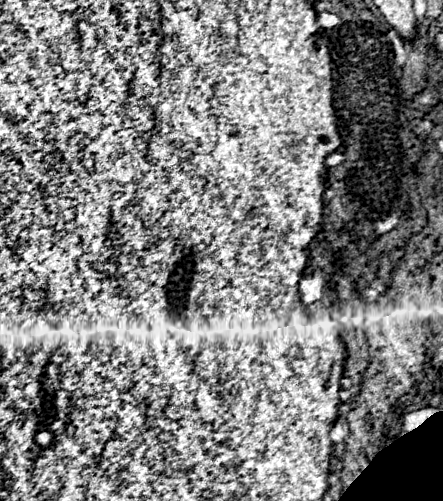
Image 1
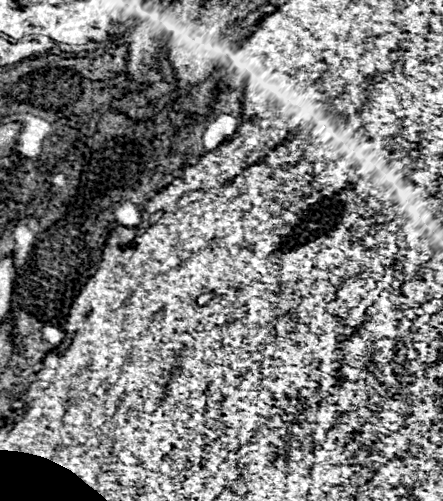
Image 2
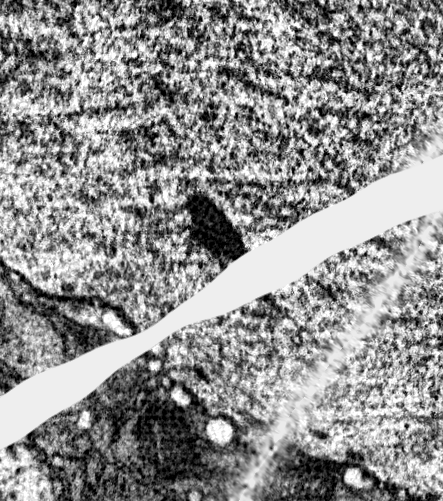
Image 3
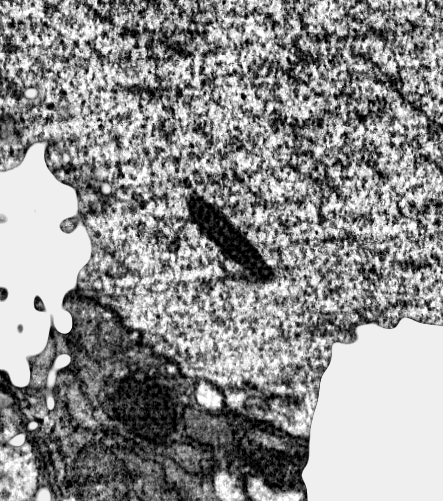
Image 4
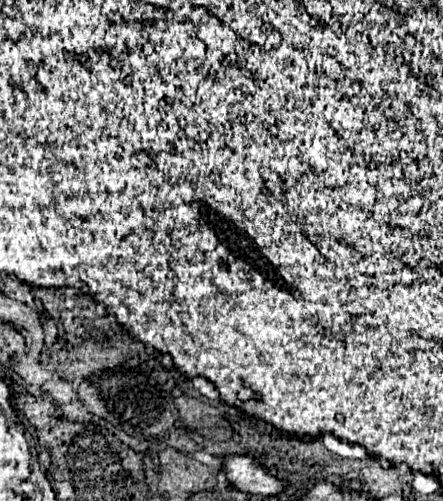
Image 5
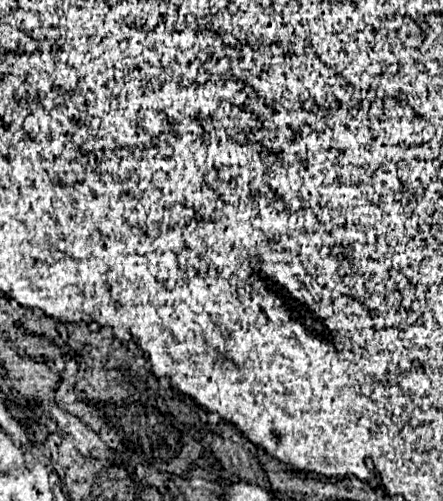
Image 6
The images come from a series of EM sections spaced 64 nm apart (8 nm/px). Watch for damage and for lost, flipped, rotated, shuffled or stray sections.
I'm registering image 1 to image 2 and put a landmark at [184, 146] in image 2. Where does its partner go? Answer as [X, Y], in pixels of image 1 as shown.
[338, 248]

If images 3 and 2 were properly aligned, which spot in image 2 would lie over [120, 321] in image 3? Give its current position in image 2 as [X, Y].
[219, 131]

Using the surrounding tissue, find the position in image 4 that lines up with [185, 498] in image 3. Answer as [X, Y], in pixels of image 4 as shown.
[177, 461]

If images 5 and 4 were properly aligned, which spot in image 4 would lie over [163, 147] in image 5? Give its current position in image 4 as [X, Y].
[169, 159]

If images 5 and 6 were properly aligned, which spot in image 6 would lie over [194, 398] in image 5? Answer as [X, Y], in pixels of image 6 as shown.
[221, 434]

